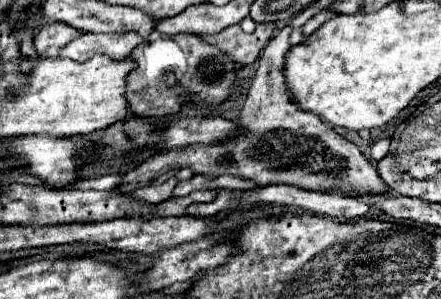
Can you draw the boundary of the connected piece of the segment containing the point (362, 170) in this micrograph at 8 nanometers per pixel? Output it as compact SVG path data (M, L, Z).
M284 26L266 46L266 50L262 52L260 60L258 60L258 70L248 94L248 100L244 104L242 116L240 116L240 128L244 130L244 134L222 142L222 144L210 144L210 146L188 146L182 150L168 150L168 152L160 152L148 160L144 160L142 164L134 166L132 170L128 170L122 180L118 182L118 186L114 188L120 194L130 194L136 188L148 186L152 180L156 180L158 176L170 172L170 170L180 170L180 168L190 168L196 170L202 176L220 176L220 174L232 174L232 176L240 176L240 178L250 178L260 186L268 186L268 184L292 184L292 186L300 186L306 190L314 190L314 192L328 192L328 190L340 190L340 192L360 192L360 194L370 194L370 192L388 192L386 184L382 182L382 178L376 174L376 170L372 168L372 164L362 156L362 152L358 150L356 144L348 142L346 138L342 138L340 134L336 134L332 130L332 126L326 126L320 118L316 118L314 114L308 114L304 110L298 110L296 104L292 104L292 100L286 94L286 84L284 84L284 58L286 52L290 50L288 38L290 38L292 28Z

